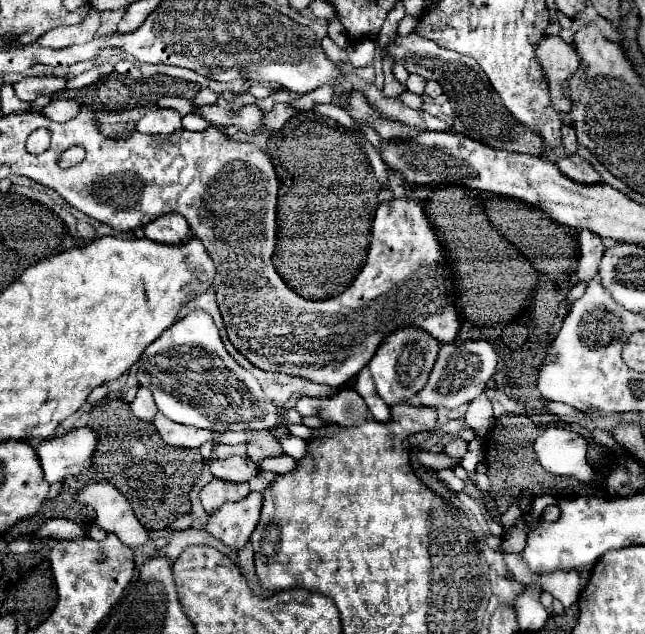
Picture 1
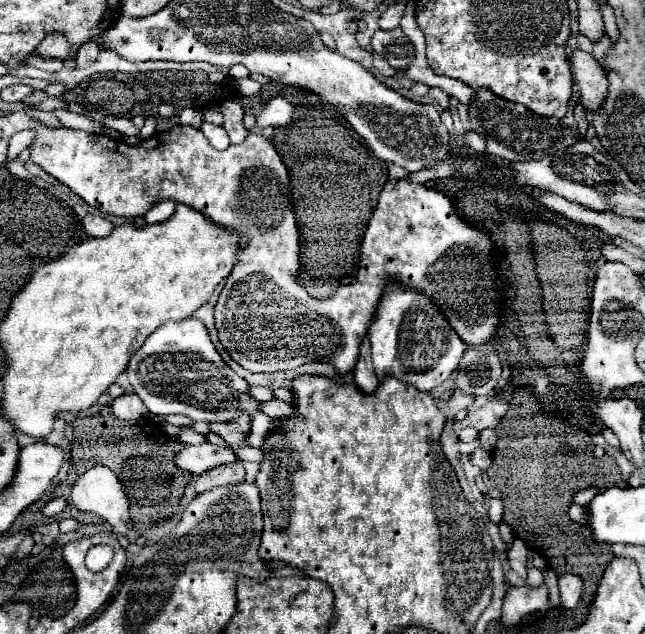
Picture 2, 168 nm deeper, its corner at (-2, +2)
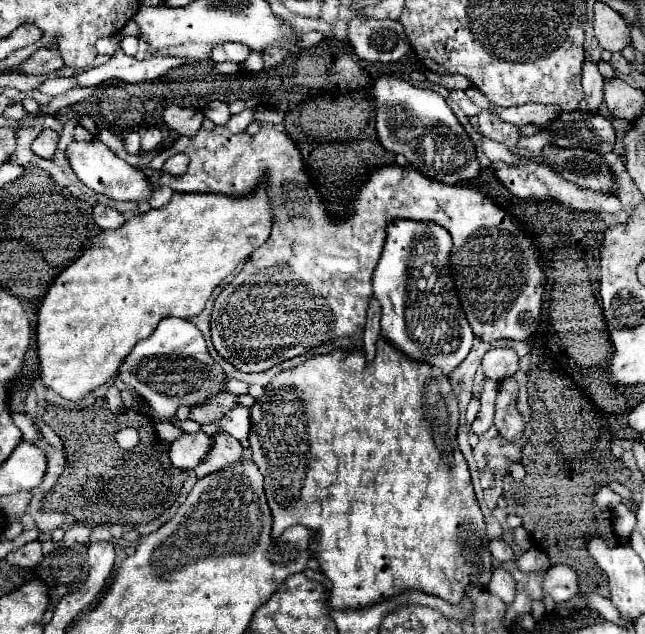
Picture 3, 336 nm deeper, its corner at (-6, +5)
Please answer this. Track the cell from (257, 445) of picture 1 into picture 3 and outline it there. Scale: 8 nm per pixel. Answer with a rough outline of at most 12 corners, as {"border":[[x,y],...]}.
{"border":[[219,394],[215,400],[193,406],[191,420],[215,422],[233,410],[235,394]]}

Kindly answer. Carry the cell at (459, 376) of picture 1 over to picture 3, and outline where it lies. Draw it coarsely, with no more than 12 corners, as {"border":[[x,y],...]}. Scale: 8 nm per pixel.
{"border":[[493,348],[483,356],[487,380],[501,382],[519,370],[511,348]]}

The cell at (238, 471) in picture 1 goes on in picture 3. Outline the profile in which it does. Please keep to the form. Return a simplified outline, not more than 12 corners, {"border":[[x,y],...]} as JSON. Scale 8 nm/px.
{"border":[[183,434],[169,444],[175,468],[193,470],[211,450],[211,436]]}

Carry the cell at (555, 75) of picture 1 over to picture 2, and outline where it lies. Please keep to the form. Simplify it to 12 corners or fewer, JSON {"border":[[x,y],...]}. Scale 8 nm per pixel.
{"border":[[575,51],[571,71],[587,111],[607,99],[607,75],[593,55]]}

